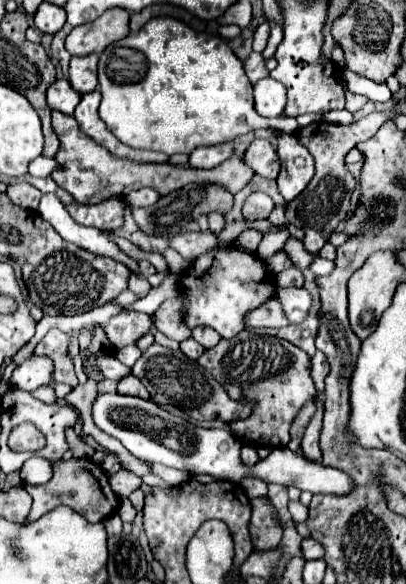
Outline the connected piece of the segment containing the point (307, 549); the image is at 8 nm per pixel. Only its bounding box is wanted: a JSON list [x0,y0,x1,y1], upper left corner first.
[301,539,323,559]

